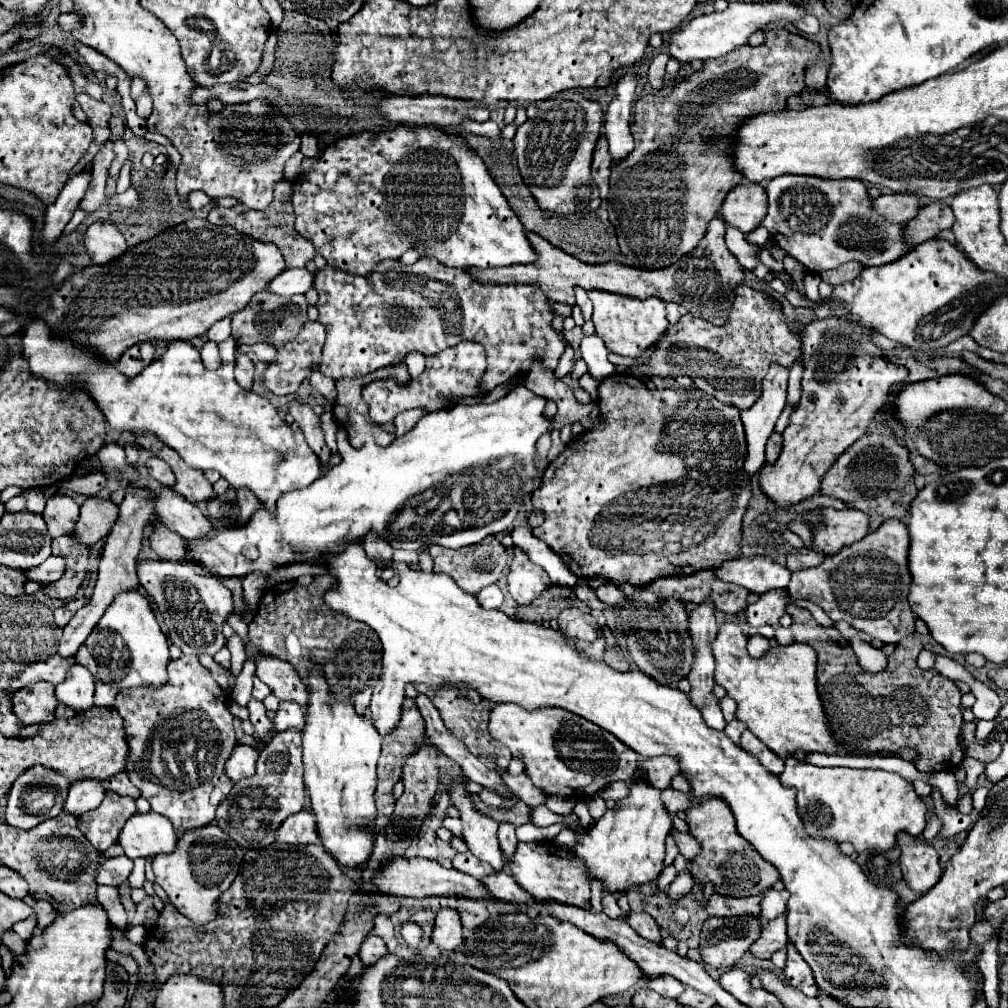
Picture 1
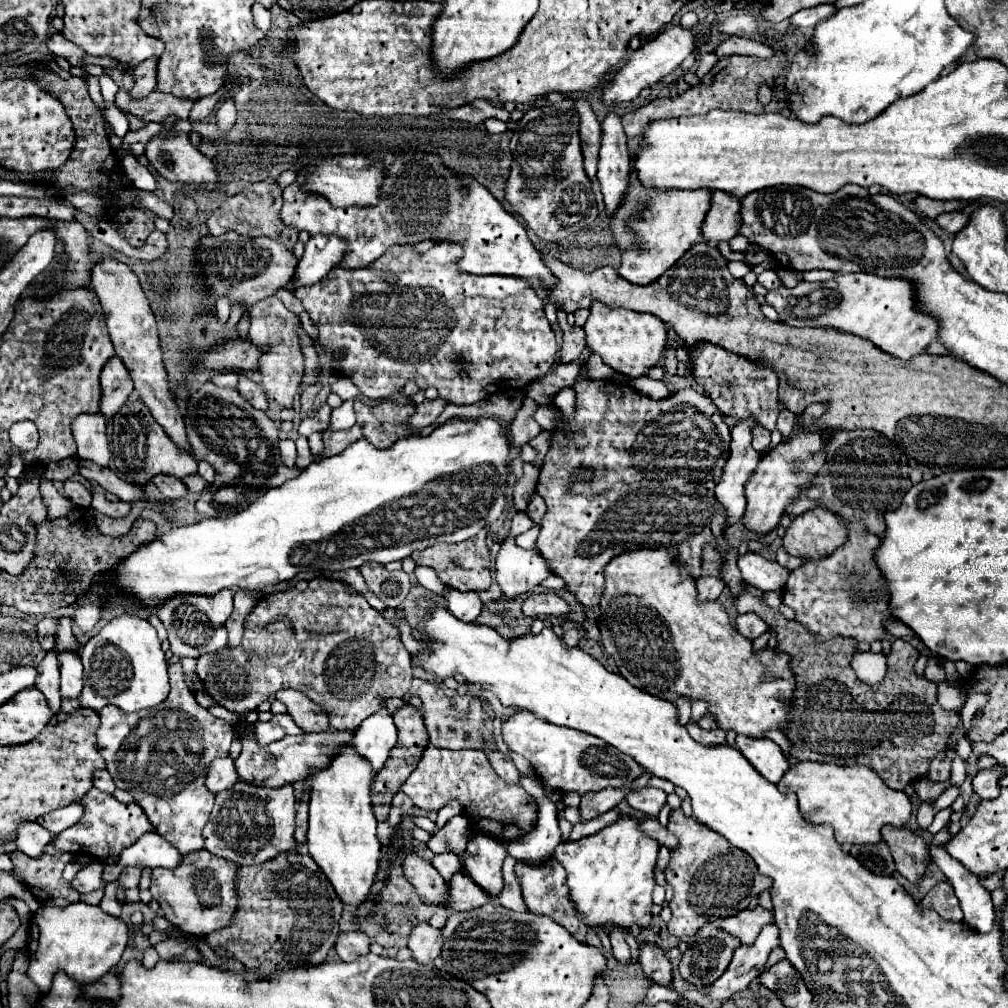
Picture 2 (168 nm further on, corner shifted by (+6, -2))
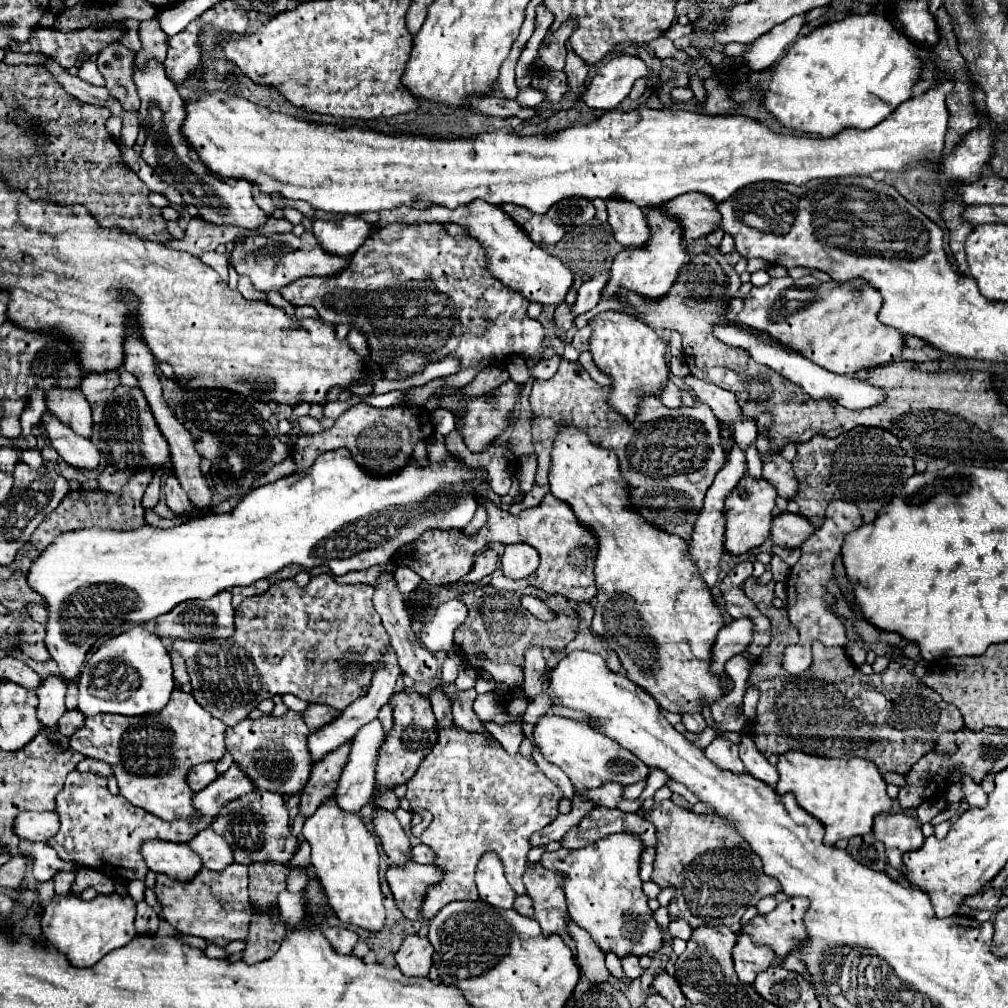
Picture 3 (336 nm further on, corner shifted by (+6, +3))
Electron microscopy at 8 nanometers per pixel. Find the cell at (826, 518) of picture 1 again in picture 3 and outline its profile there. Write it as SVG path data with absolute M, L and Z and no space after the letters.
M779 513L773 519L773 527L771 527L771 539L775 545L785 547L785 549L795 549L801 547L801 543L805 539L809 539L809 535L813 535L813 531L817 531L817 527L813 527L809 523L809 519L805 519L803 515L793 515L793 513Z

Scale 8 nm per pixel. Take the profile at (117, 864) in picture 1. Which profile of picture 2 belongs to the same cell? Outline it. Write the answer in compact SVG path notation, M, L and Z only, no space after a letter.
M97 862L81 868L81 870L77 872L77 876L73 878L71 888L77 890L79 894L83 894L83 892L93 892L93 890L103 888L105 882L101 880L101 872L103 872L103 864L97 864Z

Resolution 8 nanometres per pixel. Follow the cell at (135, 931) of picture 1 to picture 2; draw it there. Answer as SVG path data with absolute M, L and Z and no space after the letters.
M75 902L65 908L41 906L35 912L35 932L29 942L29 978L47 992L57 970L67 972L73 980L91 984L97 982L103 974L111 972L121 960L121 954L129 942L127 924L111 914L105 913L99 906Z

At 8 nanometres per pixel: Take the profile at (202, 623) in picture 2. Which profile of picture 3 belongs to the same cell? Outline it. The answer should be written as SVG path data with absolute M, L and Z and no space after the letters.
M221 591L213 599L199 599L189 603L179 603L173 611L155 619L155 635L161 639L185 639L185 641L205 641L233 635L233 617L235 611L231 607L231 591Z

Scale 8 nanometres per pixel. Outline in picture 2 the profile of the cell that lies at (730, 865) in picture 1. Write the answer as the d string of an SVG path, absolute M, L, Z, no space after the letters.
M671 810L667 830L675 834L677 846L671 852L669 866L665 868L665 880L673 886L675 894L669 902L673 918L667 922L669 934L693 936L711 918L729 918L745 910L753 896L771 888L773 880L761 876L751 856L733 848L723 836L715 836L709 828L697 824L697 820L683 816L683 812Z

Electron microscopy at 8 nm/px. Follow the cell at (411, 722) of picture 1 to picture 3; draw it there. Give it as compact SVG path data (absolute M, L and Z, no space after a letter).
M401 691L401 693L391 695L389 705L393 707L395 725L389 731L389 735L381 747L379 765L377 765L377 783L375 783L377 793L389 791L401 783L407 783L413 777L413 773L417 771L421 759L431 751L433 743L437 743L437 733L439 733L435 715L431 711L427 697L417 695L413 691Z

